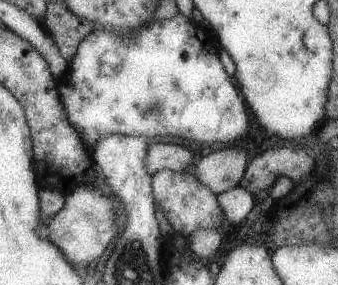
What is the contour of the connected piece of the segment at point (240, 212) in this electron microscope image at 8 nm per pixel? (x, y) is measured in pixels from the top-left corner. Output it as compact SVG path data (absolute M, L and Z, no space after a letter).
M233 186L216 195L222 216L230 224L242 224L248 212L254 208L258 196L250 194L242 186Z

